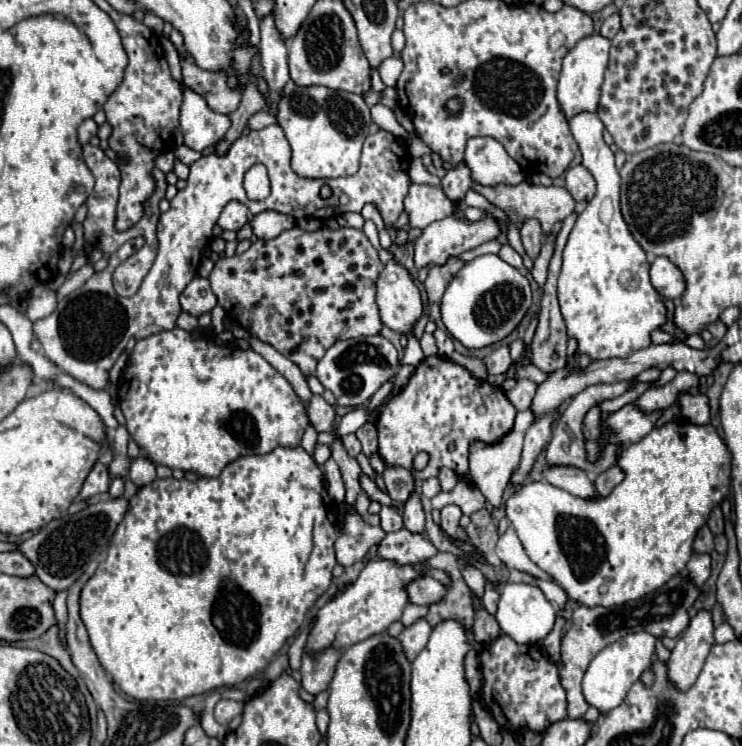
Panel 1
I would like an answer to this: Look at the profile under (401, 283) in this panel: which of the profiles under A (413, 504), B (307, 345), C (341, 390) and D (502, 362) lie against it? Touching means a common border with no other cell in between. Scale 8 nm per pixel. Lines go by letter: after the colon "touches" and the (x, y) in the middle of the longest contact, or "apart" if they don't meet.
A: apart
B: touches (375, 296)
C: touches (406, 364)
D: apart

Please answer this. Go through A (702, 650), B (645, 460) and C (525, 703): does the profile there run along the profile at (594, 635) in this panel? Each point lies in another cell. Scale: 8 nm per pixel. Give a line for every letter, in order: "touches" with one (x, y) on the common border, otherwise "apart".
A: touches (686, 628)
B: touches (629, 600)
C: touches (564, 689)

